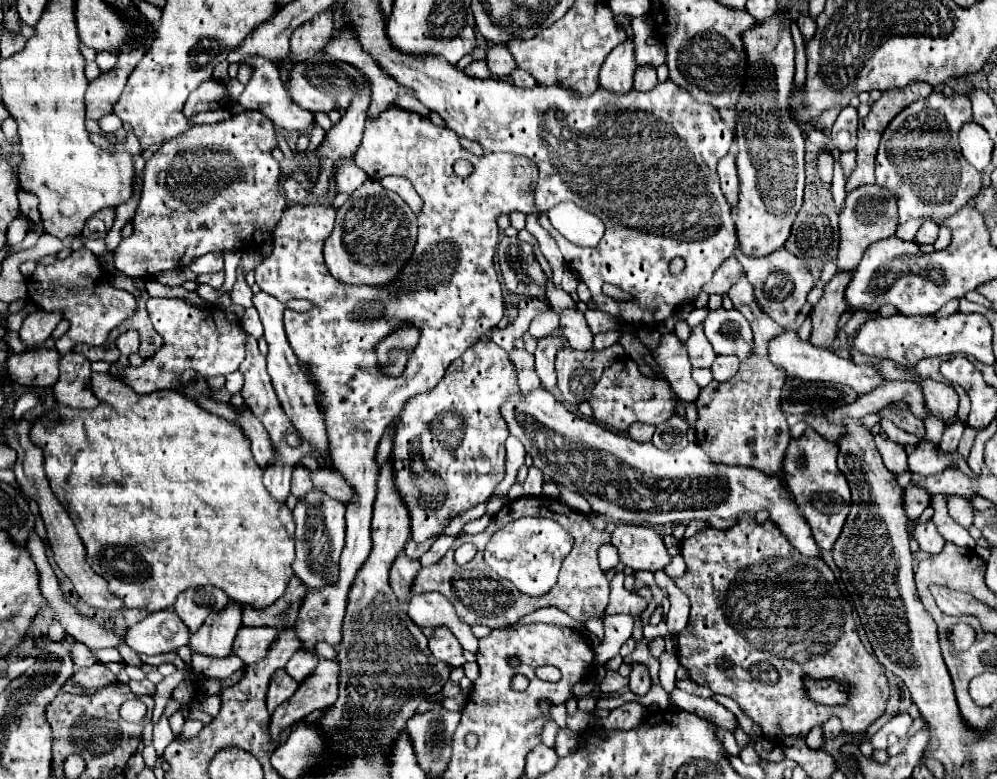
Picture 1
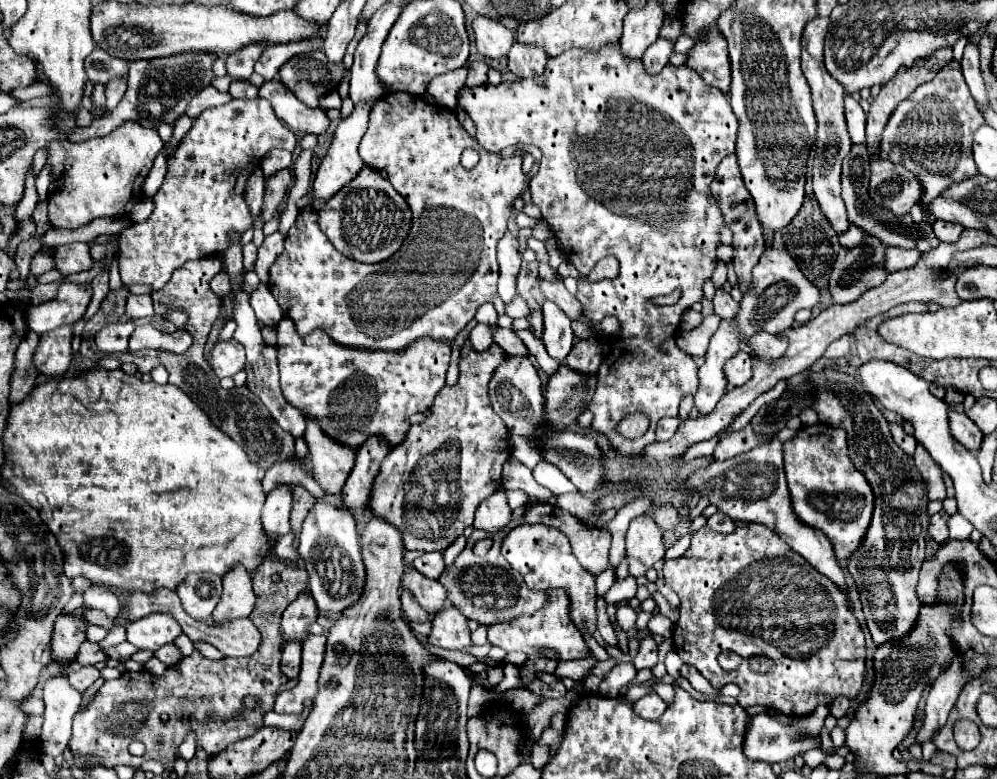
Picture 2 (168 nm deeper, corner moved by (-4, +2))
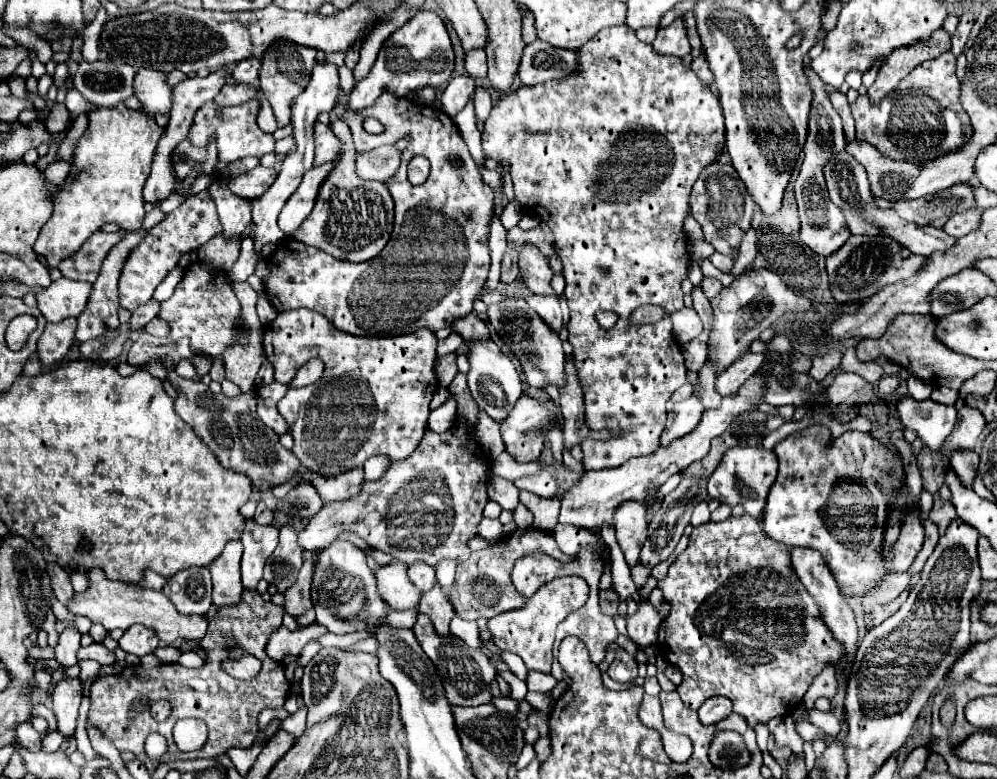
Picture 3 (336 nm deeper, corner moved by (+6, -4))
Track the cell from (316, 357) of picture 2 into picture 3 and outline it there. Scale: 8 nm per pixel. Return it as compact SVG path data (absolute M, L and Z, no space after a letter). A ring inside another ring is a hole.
M294 309L294 311L278 313L278 317L268 325L262 345L266 359L274 367L274 379L282 385L290 385L298 369L310 359L324 361L324 373L316 383L308 387L290 387L278 403L278 413L286 419L288 429L294 437L292 453L300 459L300 463L306 469L322 475L336 475L352 467L362 467L364 461L372 455L386 455L390 461L406 459L406 455L410 455L418 447L428 427L428 415L430 415L428 405L438 389L438 379L434 371L438 359L436 353L438 339L432 331L420 329L416 333L380 337L380 339L354 337L336 331L332 323L316 311Z

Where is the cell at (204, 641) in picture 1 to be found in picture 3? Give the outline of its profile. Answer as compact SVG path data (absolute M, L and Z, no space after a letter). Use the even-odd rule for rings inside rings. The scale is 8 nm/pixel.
M230 541L224 553L210 563L212 573L212 599L218 609L228 605L238 605L242 601L242 581L240 581L240 557L242 543Z

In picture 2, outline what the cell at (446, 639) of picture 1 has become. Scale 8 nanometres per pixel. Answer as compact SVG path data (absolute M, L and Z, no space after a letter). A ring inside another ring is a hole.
M448 607L446 611L436 613L432 619L432 635L428 643L444 649L466 651L472 645L466 617L456 607Z

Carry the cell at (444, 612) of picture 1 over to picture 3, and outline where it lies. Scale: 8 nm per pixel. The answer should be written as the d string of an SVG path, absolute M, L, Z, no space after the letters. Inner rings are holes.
M398 561L384 565L376 571L378 593L390 605L390 609L394 609L394 611L416 609L418 599L422 597L422 591L414 589L406 571L408 571L408 565L398 563Z

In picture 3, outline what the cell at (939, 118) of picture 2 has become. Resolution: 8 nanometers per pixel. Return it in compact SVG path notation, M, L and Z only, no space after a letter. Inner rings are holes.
M942 53L940 57L918 65L906 79L900 81L898 89L892 95L884 97L878 105L872 105L866 95L860 95L856 103L852 103L850 107L856 119L856 137L874 145L884 157L890 157L894 161L930 163L930 159L938 159L938 155L946 155L970 143L972 127L960 103L960 83L956 79L956 57L952 53Z

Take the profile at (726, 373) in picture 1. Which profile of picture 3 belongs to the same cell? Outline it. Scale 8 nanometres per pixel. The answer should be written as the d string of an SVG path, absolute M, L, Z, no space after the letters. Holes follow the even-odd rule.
M766 352L758 354L744 353L728 369L724 369L722 373L718 373L718 377L716 377L716 391L720 395L736 393L738 387L762 365L762 359L764 359L765 355Z

